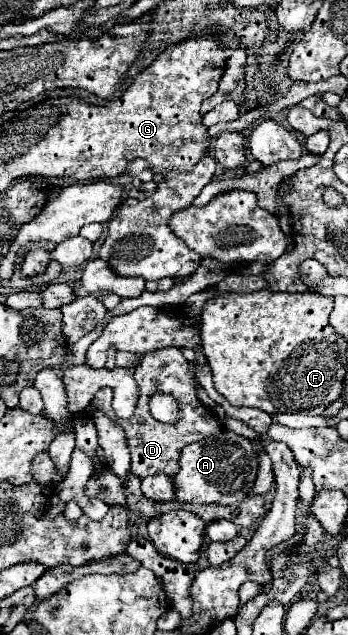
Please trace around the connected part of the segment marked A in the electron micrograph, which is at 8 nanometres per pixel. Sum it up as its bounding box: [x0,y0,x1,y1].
[173,430,257,504]

